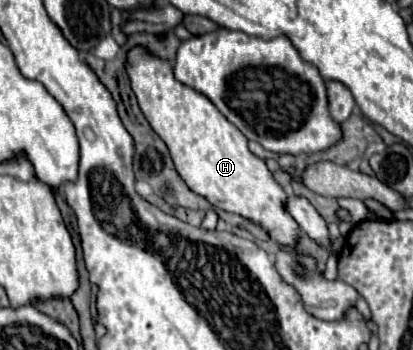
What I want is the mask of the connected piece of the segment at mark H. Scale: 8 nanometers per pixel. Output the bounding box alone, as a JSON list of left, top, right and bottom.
[128,47,300,249]

